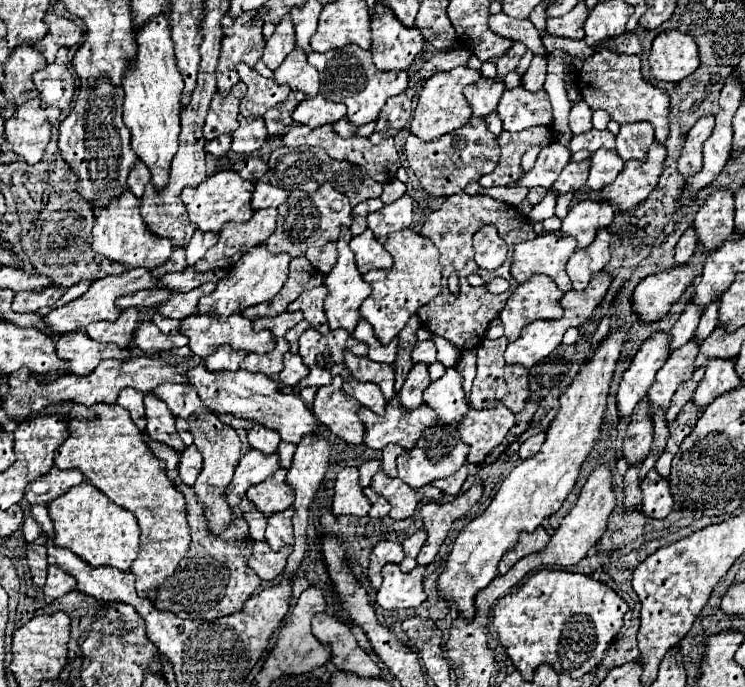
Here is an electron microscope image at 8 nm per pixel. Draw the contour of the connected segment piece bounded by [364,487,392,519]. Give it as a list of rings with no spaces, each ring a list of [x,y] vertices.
[[[366,487],[364,489],[364,495],[370,499],[370,503],[372,503],[372,509],[370,509],[370,517],[378,517],[378,519],[382,519],[382,517],[386,517],[388,513],[390,513],[390,503],[384,499],[384,497],[380,497],[378,493],[374,493],[370,487]]]

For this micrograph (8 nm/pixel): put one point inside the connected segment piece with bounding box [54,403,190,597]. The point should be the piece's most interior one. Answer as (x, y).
(105, 445)

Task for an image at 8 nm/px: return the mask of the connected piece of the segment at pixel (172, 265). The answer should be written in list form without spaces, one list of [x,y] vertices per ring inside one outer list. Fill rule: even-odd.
[[[174,249],[172,253],[172,259],[168,259],[166,265],[162,265],[162,275],[166,273],[174,273],[174,271],[184,271],[188,267],[186,263],[186,257],[184,257],[184,249]]]

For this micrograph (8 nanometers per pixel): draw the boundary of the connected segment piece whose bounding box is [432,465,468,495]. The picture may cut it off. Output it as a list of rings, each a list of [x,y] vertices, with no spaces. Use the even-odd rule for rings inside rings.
[[[464,465],[454,475],[444,477],[440,481],[434,481],[432,485],[436,485],[438,489],[442,489],[446,495],[458,495],[460,489],[462,489],[462,485],[464,485],[464,481],[466,481],[466,477],[468,477],[468,473],[466,473],[466,465]]]

